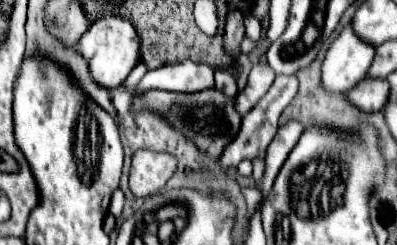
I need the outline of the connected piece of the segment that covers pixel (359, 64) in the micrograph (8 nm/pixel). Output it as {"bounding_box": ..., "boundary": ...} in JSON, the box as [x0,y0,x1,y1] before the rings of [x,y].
{"bounding_box":[320,26,374,94],"boundary":[[[346,26],[328,48],[328,58],[322,62],[320,86],[332,94],[344,94],[366,76],[372,58],[374,48],[354,38],[352,28]]]}

